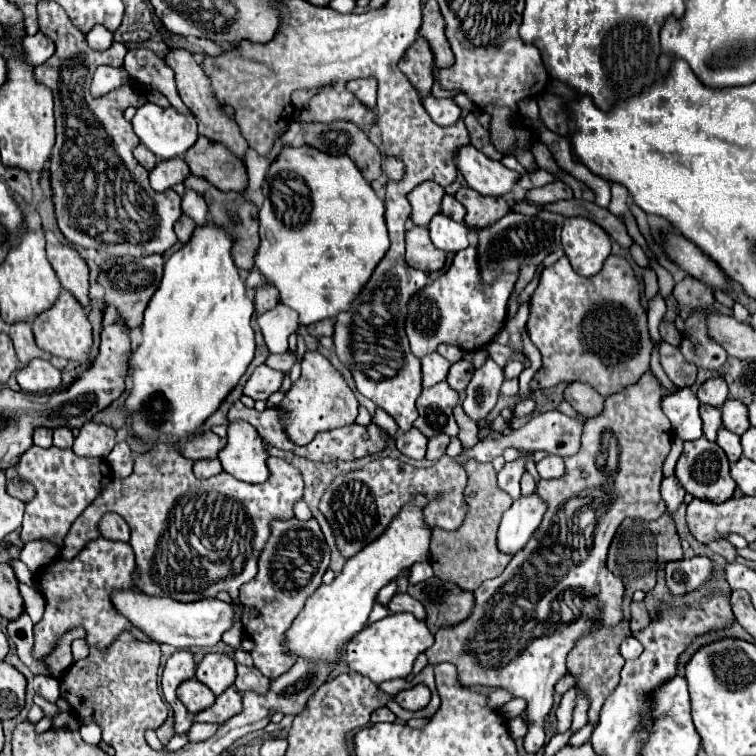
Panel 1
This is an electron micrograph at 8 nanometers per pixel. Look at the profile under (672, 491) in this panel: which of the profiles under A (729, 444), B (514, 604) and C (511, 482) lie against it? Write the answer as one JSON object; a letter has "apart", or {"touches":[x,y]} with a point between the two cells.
{"A":"apart","B":{"touches":[661,496]},"C":"apart"}

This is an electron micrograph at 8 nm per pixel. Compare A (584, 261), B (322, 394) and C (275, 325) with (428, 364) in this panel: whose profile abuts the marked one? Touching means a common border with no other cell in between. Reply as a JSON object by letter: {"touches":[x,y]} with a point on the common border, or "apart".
{"A":"apart","B":"apart","C":"apart"}

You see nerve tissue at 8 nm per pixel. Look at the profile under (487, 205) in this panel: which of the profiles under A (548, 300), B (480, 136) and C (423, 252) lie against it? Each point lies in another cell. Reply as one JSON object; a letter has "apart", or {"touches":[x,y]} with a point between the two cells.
{"A":"apart","B":"apart","C":"apart"}

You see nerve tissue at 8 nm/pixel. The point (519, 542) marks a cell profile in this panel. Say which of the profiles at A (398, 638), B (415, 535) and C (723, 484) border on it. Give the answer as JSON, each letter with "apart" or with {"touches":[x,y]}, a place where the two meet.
{"A":"apart","B":"apart","C":"apart"}

